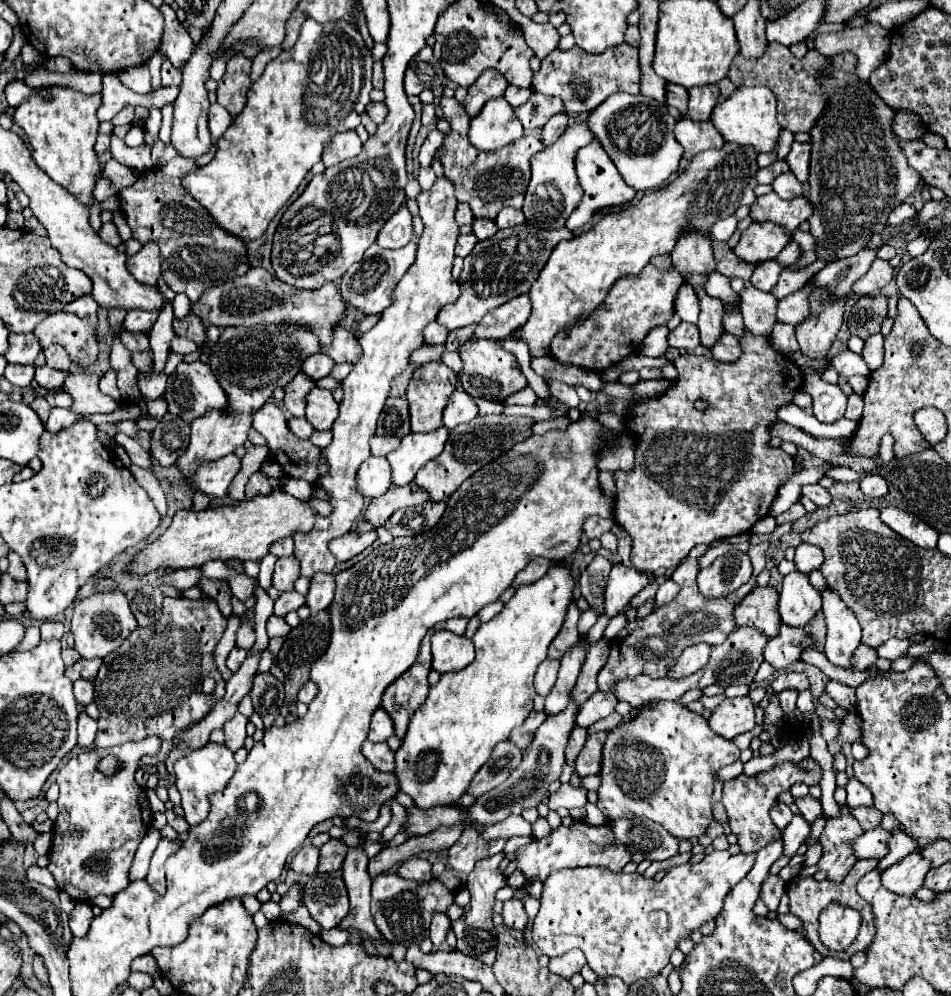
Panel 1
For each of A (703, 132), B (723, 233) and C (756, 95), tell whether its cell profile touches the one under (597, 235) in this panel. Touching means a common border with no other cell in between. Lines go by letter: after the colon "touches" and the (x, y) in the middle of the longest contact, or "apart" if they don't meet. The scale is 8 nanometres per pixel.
A: touches (709, 149)
B: touches (719, 218)
C: touches (743, 145)

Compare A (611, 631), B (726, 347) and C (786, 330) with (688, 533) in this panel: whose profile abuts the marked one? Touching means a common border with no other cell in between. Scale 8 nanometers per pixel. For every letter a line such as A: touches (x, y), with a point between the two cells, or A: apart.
A: apart
B: touches (736, 359)
C: touches (776, 349)

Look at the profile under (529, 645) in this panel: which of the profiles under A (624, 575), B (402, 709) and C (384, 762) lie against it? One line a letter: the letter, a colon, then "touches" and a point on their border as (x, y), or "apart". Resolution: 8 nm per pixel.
A: apart
B: touches (415, 711)
C: touches (394, 761)

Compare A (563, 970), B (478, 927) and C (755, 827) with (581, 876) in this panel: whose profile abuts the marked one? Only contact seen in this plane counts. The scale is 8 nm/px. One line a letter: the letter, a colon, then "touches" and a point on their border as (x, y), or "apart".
A: touches (572, 949)
B: apart
C: touches (747, 852)

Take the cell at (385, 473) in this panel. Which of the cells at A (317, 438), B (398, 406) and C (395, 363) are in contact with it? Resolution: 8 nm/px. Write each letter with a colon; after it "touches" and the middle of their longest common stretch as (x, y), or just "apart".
A: apart
B: apart
C: touches (356, 477)

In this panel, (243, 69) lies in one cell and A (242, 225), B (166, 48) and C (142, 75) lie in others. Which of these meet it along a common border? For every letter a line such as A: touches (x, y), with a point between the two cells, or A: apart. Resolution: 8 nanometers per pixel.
A: touches (245, 104)
B: apart
C: apart

